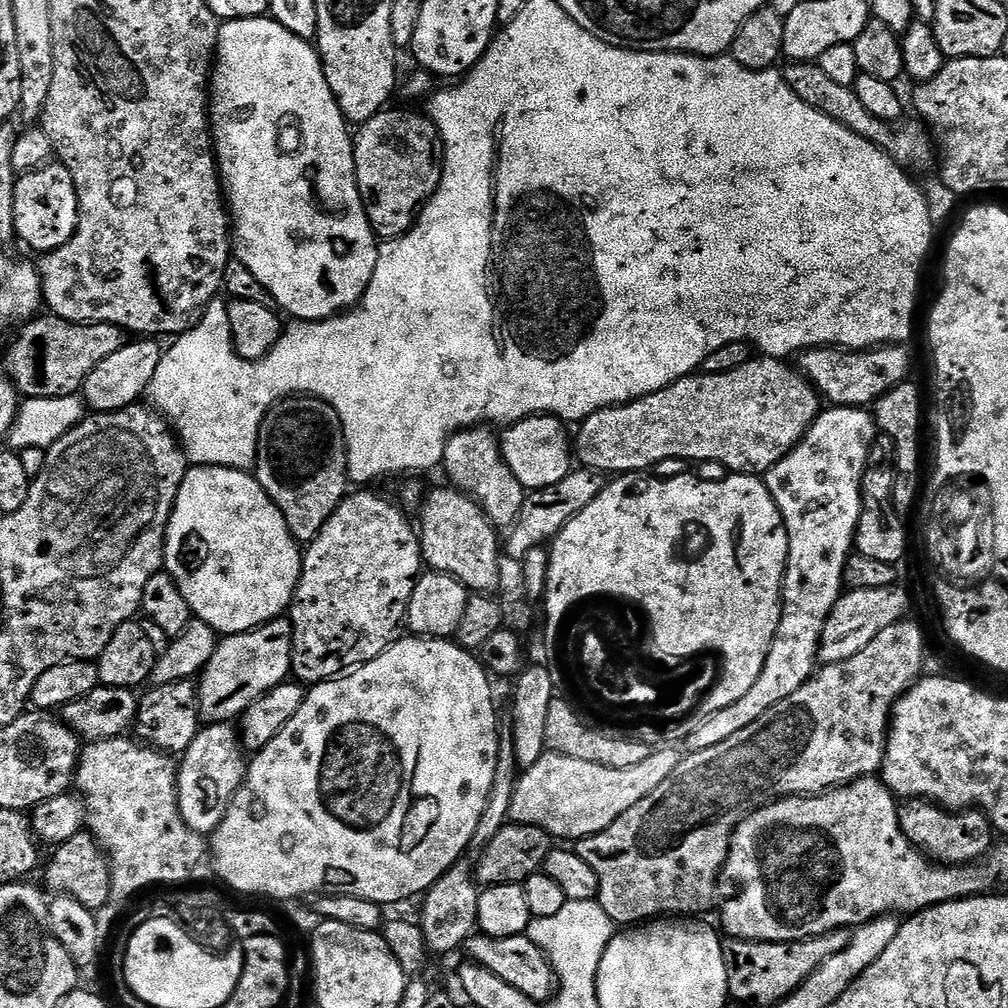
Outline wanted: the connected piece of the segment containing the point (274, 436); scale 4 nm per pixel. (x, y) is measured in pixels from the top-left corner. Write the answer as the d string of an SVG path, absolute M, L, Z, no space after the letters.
M317 396L279 400L268 410L258 430L254 475L278 510L282 510L282 518L286 518L296 543L311 544L350 491L348 451L334 406Z

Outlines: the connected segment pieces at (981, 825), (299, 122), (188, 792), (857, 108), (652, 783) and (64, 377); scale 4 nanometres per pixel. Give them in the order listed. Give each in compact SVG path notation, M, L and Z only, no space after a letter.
M906 800L899 805L898 811L902 834L906 834L908 841L929 861L959 866L987 856L992 849L992 823L979 810L949 810L930 800Z
M255 16L249 20L223 21L216 39L214 67L210 73L210 127L222 195L230 213L230 240L234 245L235 259L243 262L250 274L254 274L254 278L258 278L258 282L266 286L266 290L272 295L273 305L281 313L289 312L292 320L328 320L331 316L339 316L349 308L356 307L370 286L370 278L374 278L374 266L378 266L380 250L378 237L372 231L366 218L366 210L362 206L362 198L358 194L350 124L344 119L342 110L326 82L319 51L309 41L290 34L286 26L271 18Z
M231 723L209 724L201 727L200 733L190 742L190 746L182 753L182 759L178 764L178 791L180 794L180 813L190 830L194 830L198 835L208 838L216 831L230 802L236 796L236 791L240 789L244 782L246 771L246 756L238 743L238 732Z
M792 62L787 66L789 68L783 69L782 72L784 81L790 86L790 90L794 90L794 94L798 94L798 98L802 98L802 102L806 102L810 107L826 113L830 118L834 118L834 122L854 130L862 138L874 142L874 146L878 146L882 151L887 152L888 157L905 170L928 168L932 162L934 164L933 136L919 119L905 119L893 126L887 120L874 118L874 114L870 114L870 110L866 110L866 106L862 106L862 98L858 98L855 88L847 88L838 82L834 82L820 68L819 63Z
M660 746L653 756L615 768L611 762L582 762L557 752L545 751L533 764L519 773L514 798L510 802L509 821L513 824L545 828L560 842L579 842L606 830L630 806L638 806L646 794L654 794L674 770L678 770L682 752L676 746Z
M40 314L23 325L20 337L12 344L8 352L8 369L6 375L21 397L34 398L62 398L75 396L81 391L94 366L102 362L102 358L110 358L114 350L118 350L126 342L126 333L122 328L113 324L75 324L51 314Z

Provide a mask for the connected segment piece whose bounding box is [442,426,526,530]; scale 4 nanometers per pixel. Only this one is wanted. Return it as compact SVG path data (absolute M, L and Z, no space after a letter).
M488 426L464 428L455 432L446 442L442 472L449 476L451 487L460 489L471 496L482 511L488 515L488 521L497 529L508 530L515 524L524 505L526 489L518 482L512 470L506 464L500 449L500 436Z

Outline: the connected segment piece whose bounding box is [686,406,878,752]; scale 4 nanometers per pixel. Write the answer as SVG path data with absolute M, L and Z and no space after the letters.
M828 406L821 411L820 415L810 426L810 430L800 443L797 444L795 450L790 454L786 454L786 458L782 458L775 464L770 471L763 473L762 479L765 486L770 490L770 494L774 498L774 502L778 506L778 510L784 519L784 525L788 531L788 569L784 572L784 587L782 589L782 607L780 610L780 621L778 622L778 630L774 634L774 642L772 648L768 651L766 658L766 666L762 666L762 674L758 674L758 682L754 682L754 686L750 686L750 690L743 698L738 698L738 702L734 702L734 706L726 706L726 710L718 710L718 714L710 714L710 718L706 722L702 722L702 726L698 726L698 730L694 730L694 734L690 734L686 741L688 752L701 752L702 750L710 750L710 746L718 746L718 742L726 742L726 738L730 738L733 734L738 734L738 730L746 730L746 726L750 726L753 722L758 722L758 718L762 718L762 714L766 714L766 710L770 710L774 706L778 706L778 702L783 702L785 698L790 698L790 694L794 694L794 690L798 690L809 680L817 671L818 657L820 655L820 638L822 630L826 626L826 618L830 618L830 610L834 610L834 606L839 602L842 593L845 591L844 567L848 561L848 557L853 555L854 541L856 539L856 527L860 521L860 513L862 511L862 501L860 499L860 486L864 482L864 473L869 467L868 451L872 448L872 443L878 437L878 429L871 411L864 408L842 408L839 406Z

